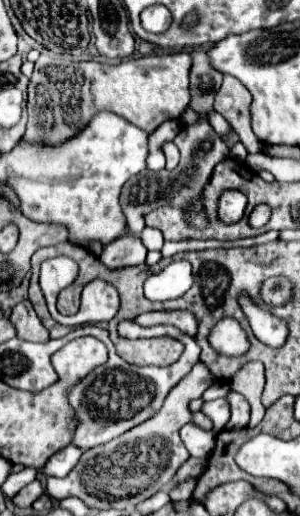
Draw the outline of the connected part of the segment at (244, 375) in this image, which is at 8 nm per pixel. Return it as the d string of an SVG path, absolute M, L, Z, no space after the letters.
M251 361L246 363L240 371L232 375L230 389L244 395L252 407L250 427L258 425L264 417L266 408L262 405L261 396L265 385L265 368L261 362Z

